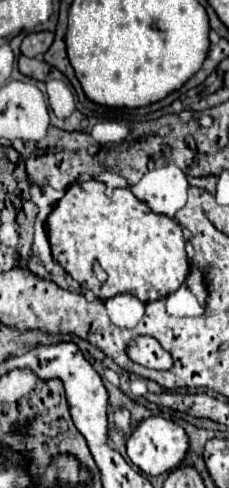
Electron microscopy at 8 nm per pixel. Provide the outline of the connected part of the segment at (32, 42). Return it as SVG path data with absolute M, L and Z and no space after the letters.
M35 32L35 34L27 34L23 38L21 44L21 52L25 56L41 56L49 50L49 46L53 44L53 34L51 32Z

